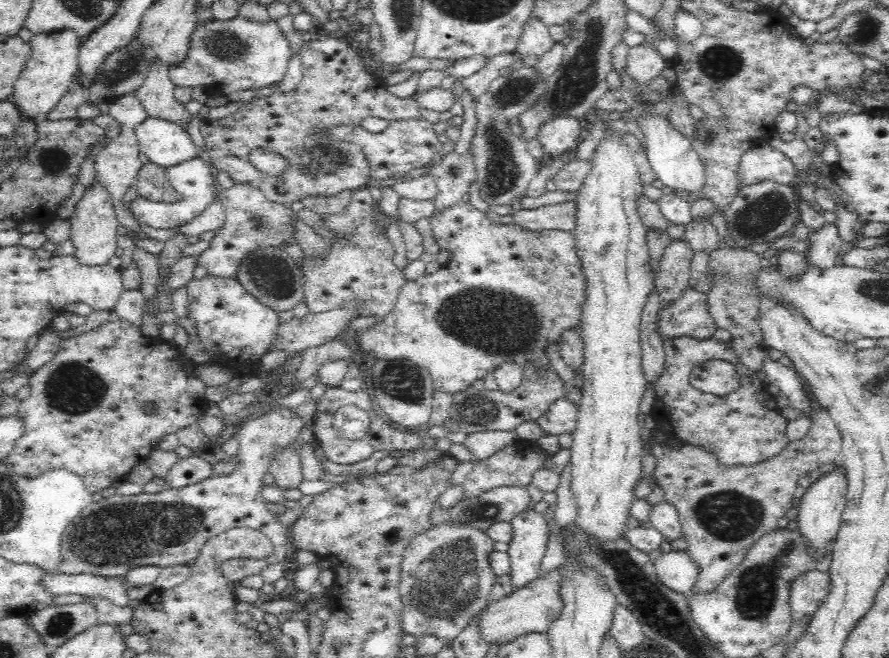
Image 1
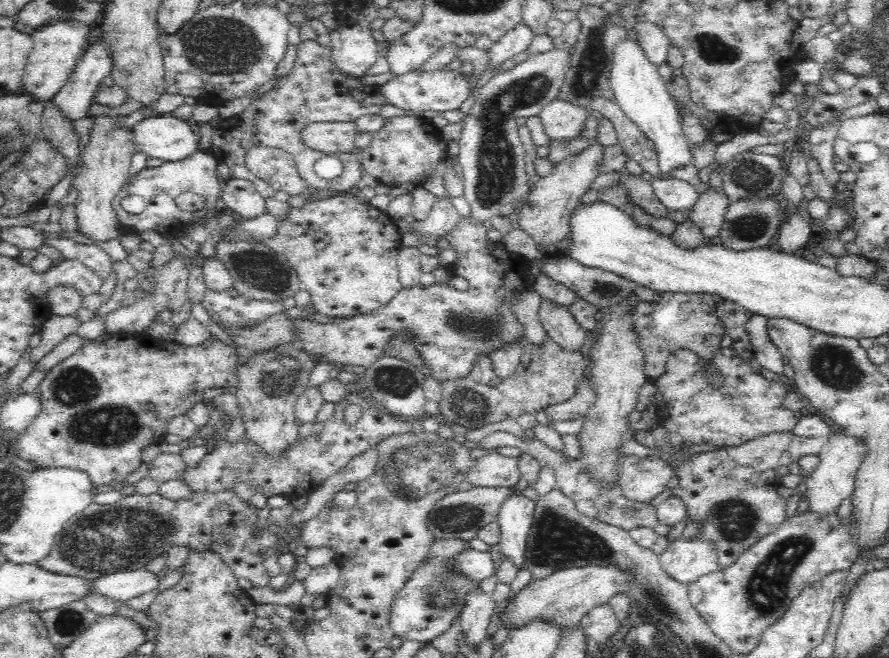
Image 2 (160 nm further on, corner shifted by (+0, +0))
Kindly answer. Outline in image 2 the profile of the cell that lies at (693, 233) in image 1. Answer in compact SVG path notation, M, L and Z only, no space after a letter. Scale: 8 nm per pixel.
M709 186L706 192L699 195L687 220L701 232L703 238L716 238L720 234L729 202L724 191L716 191Z

